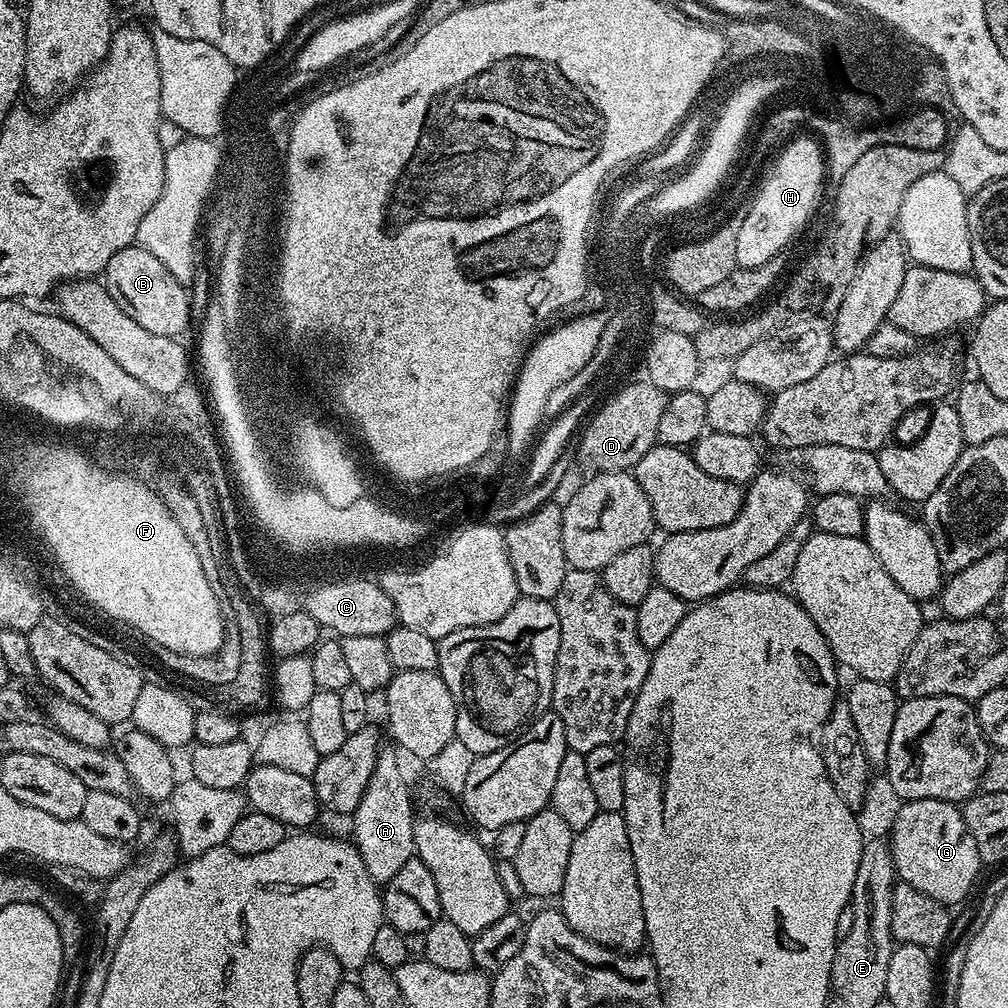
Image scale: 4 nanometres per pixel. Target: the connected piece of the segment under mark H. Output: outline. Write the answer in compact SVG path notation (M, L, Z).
M800 134L791 139L788 152L784 152L780 161L772 164L776 170L766 174L760 198L754 202L741 226L739 267L760 267L779 257L783 248L807 226L808 219L815 214L816 203L820 200L820 191L824 188L824 180L826 181L826 157L821 145L811 135L808 136Z

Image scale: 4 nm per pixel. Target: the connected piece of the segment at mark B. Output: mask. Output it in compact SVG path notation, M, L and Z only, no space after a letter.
M133 246L118 250L118 254L114 254L104 267L102 280L114 302L118 302L118 306L122 306L122 310L138 322L138 326L150 330L150 334L180 338L188 323L193 323L189 289L178 283L170 270L166 270L166 266L162 266L162 262L146 248Z

